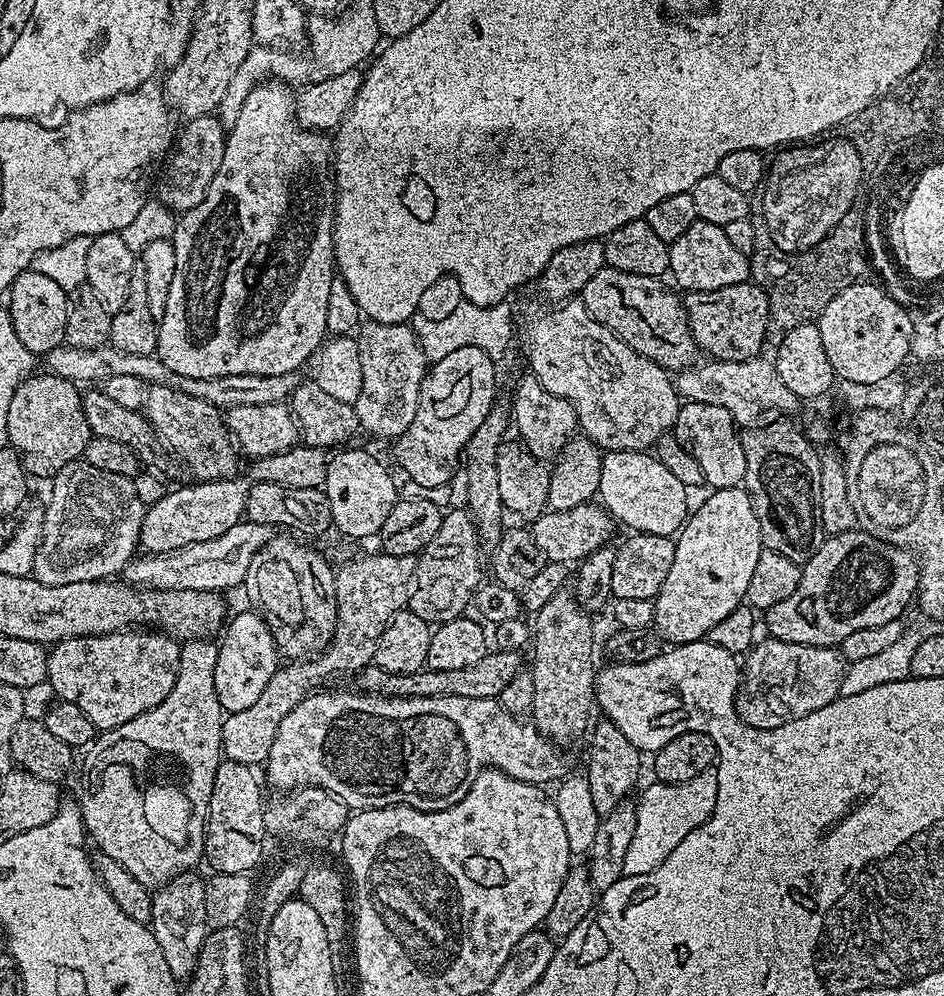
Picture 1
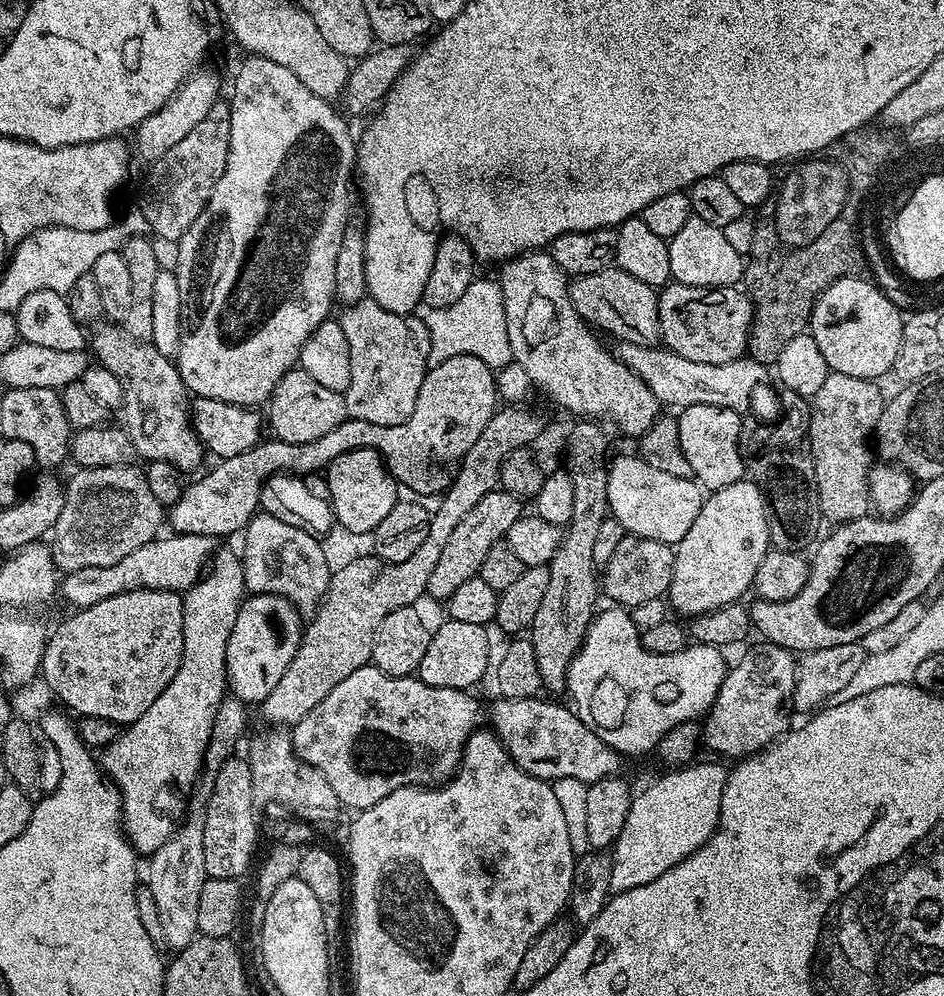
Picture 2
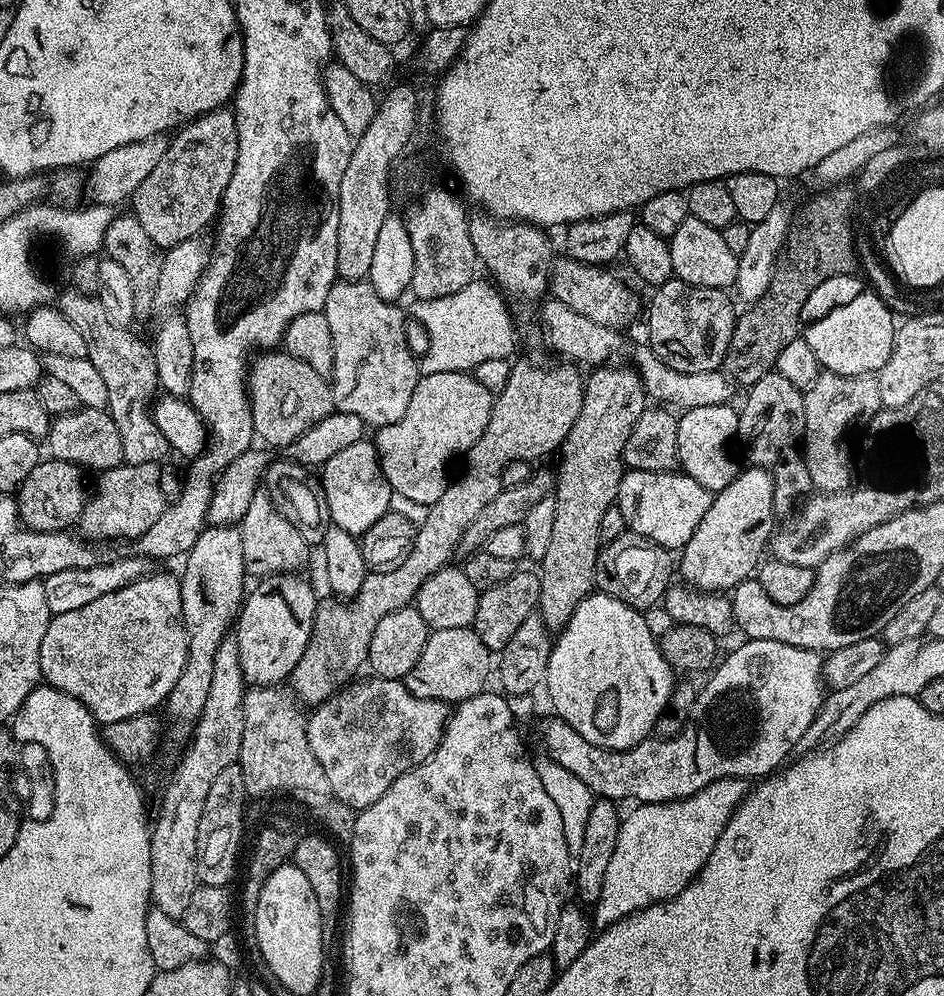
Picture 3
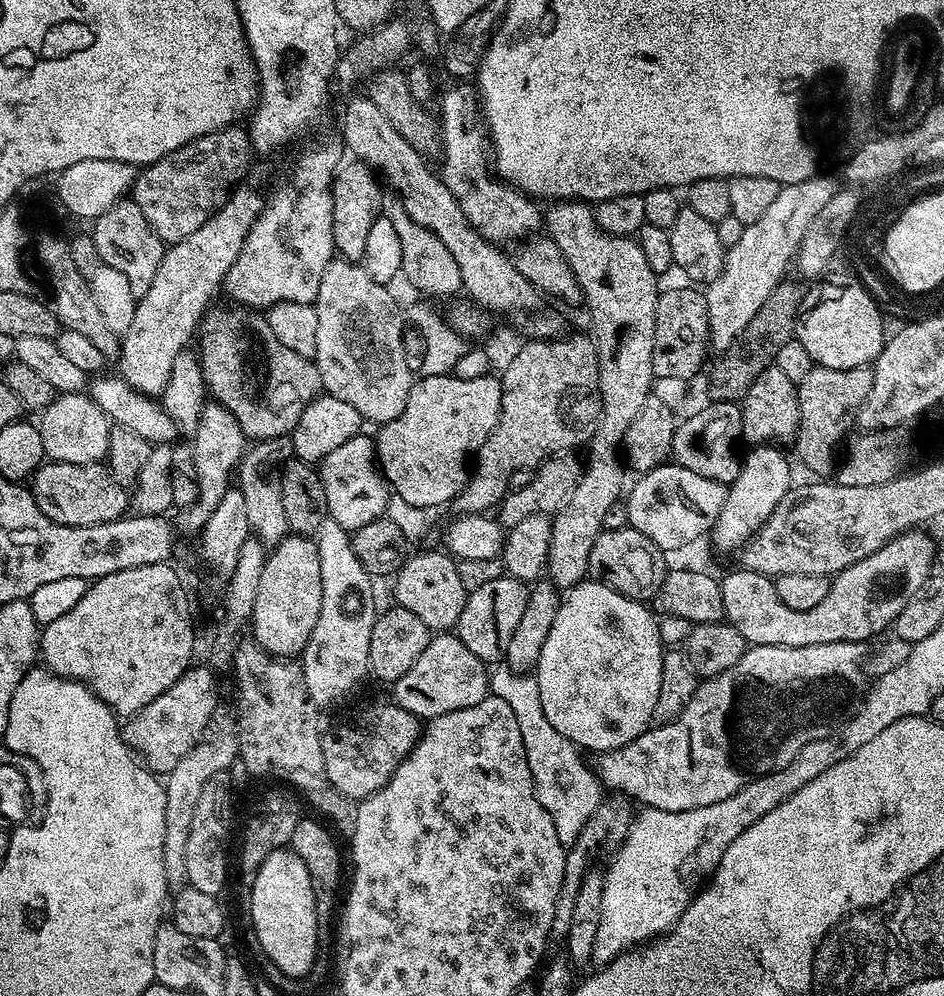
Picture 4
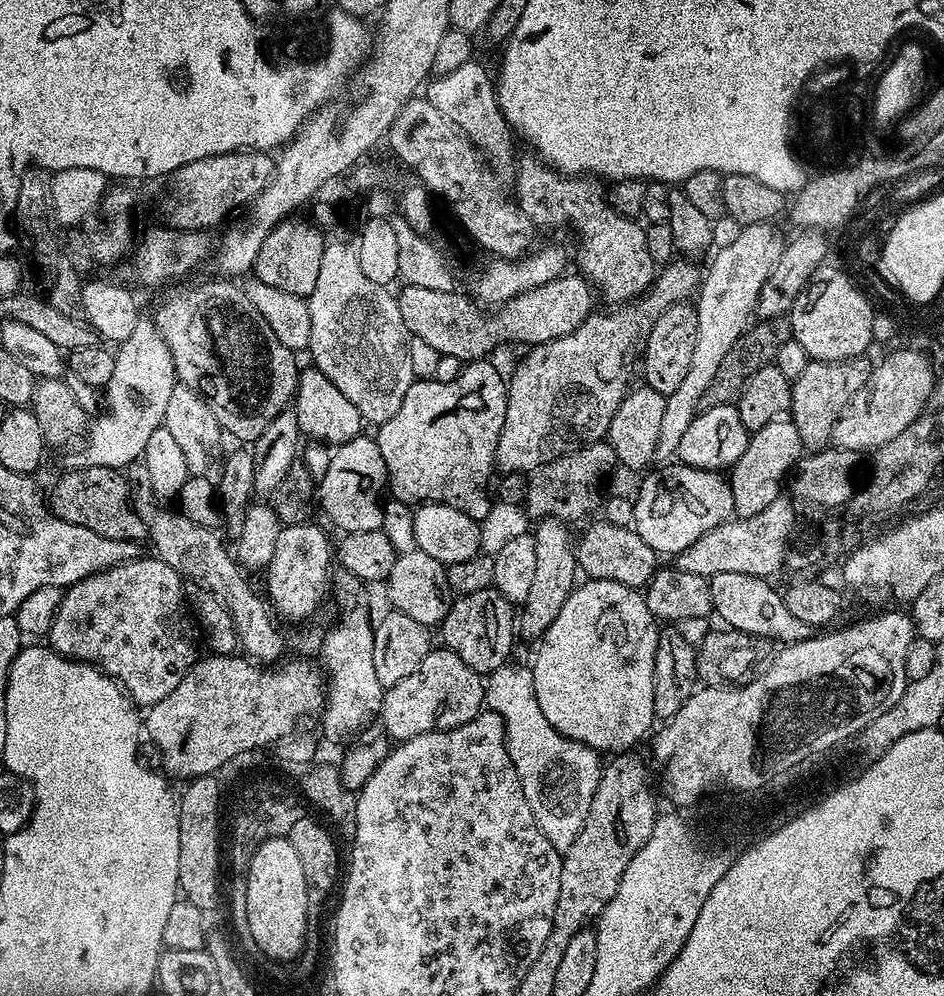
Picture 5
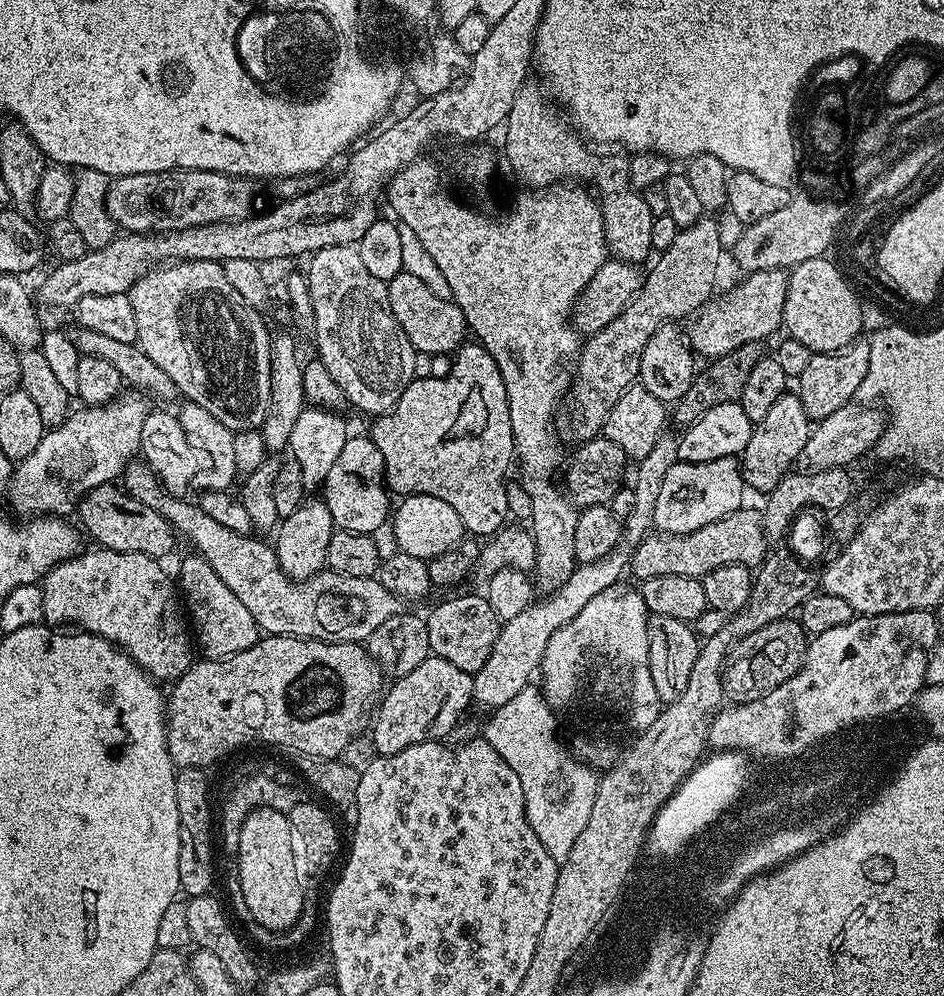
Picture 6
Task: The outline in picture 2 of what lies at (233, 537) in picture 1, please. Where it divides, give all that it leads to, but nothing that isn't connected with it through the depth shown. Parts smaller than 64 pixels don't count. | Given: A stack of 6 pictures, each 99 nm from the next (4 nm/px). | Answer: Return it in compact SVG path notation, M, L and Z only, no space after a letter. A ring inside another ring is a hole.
M189 532L164 534L146 542L146 546L138 546L138 550L114 562L114 566L86 566L82 570L67 573L59 581L58 592L61 597L64 595L66 603L74 604L72 606L78 610L94 606L94 602L114 598L114 594L126 594L143 588L183 594L200 579L217 551L216 544L218 540L214 536L199 536Z

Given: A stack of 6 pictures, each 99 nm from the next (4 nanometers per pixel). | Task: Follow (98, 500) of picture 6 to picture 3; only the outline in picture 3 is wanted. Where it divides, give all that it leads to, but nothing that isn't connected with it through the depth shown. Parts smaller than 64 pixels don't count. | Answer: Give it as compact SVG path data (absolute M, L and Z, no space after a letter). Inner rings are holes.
M41 459L18 493L18 519L25 528L35 532L63 532L79 521L88 503L89 489L84 489L81 469L65 460Z

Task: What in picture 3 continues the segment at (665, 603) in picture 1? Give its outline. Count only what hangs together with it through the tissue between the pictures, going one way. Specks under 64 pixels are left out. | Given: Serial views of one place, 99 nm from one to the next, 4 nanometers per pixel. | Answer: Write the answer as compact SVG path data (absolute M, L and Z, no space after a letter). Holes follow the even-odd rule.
M748 466L745 472L744 469L737 471L734 482L713 495L698 528L682 547L681 556L678 556L679 575L681 572L685 576L681 577L693 588L718 593L749 579L759 569L763 552L771 541L775 512L772 475L759 466Z

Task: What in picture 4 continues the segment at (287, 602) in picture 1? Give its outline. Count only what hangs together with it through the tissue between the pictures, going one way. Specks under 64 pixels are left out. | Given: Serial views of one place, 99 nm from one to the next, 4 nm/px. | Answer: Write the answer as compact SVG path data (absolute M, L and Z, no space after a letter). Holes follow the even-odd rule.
M291 435L257 440L245 451L244 459L238 465L238 487L244 505L246 518L251 535L261 545L275 546L289 535L290 529L286 522L286 509L282 507L282 482L280 471L284 469L287 460L293 459Z

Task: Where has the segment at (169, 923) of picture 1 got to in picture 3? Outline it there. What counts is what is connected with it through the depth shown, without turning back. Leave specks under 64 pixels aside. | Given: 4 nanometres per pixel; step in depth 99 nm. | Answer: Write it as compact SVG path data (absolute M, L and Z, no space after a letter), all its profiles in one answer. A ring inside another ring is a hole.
M229 634L224 637L222 646L218 646L218 654L214 654L214 679L210 681L210 694L206 694L206 706L202 710L202 714L196 719L190 739L187 741L188 749L184 752L184 757L180 760L180 765L176 768L176 773L172 776L172 781L164 788L164 798L160 802L160 813L155 813L154 823L151 825L150 831L152 841L150 842L150 870L152 871L152 904L158 910L163 910L166 914L170 914L170 918L180 920L186 914L186 908L190 906L190 898L194 894L194 890L198 886L198 877L196 875L196 855L200 847L196 839L198 838L198 822L202 822L202 806L206 806L206 797L210 795L210 786L214 782L214 778L218 778L218 774L222 774L222 770L226 770L226 766L237 763L242 746L242 730L244 729L244 693L246 691L246 681L242 674L242 662L238 658L238 642L235 635Z

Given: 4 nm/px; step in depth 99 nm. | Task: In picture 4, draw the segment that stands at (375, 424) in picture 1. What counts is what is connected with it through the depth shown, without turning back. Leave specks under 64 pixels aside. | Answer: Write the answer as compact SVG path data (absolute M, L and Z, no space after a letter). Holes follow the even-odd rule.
M333 258L326 270L322 270L322 286L318 286L314 301L318 314L318 342L314 363L320 371L323 391L338 398L338 402L347 402L349 406L354 406L361 421L373 420L376 426L389 424L402 414L402 410L406 410L406 398L410 398L414 383L412 368L408 365L407 354L404 353L406 320L402 315L402 308L400 312L395 298L388 291L385 285L374 282L374 278L370 278L370 274L366 274L359 263Z

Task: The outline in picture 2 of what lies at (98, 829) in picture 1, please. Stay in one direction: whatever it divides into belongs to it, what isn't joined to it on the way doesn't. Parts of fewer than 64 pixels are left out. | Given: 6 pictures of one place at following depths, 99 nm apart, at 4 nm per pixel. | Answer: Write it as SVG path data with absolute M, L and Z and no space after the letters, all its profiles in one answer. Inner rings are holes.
M217 551L210 561L210 567L196 581L193 588L183 593L184 621L182 622L182 654L178 674L170 678L170 686L154 698L146 714L133 724L127 725L99 753L98 763L107 779L115 784L120 793L120 811L124 835L140 854L151 854L171 838L178 827L178 821L185 815L186 800L180 797L180 788L191 789L202 775L206 746L218 714L218 706L225 699L228 687L226 674L226 642L230 642L230 630L234 630L234 618L245 599L244 566L239 555Z

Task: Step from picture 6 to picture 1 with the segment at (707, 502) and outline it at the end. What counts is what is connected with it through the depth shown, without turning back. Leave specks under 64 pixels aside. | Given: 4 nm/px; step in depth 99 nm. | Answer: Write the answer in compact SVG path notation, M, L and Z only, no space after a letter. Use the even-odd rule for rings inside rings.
M647 451L605 453L599 495L615 521L621 521L637 533L675 535L690 514L689 489L655 455Z

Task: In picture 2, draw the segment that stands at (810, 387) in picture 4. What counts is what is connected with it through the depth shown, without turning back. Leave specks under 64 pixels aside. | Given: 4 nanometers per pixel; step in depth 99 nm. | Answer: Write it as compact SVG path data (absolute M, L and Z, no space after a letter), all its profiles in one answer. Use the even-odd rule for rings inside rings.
M829 371L822 390L810 397L808 449L812 455L820 514L825 521L832 520L833 525L869 515L868 448L870 452L870 441L886 403L880 386L875 380L850 378L850 374Z

